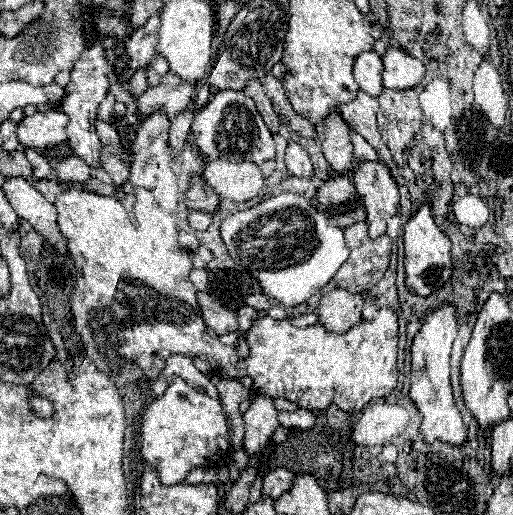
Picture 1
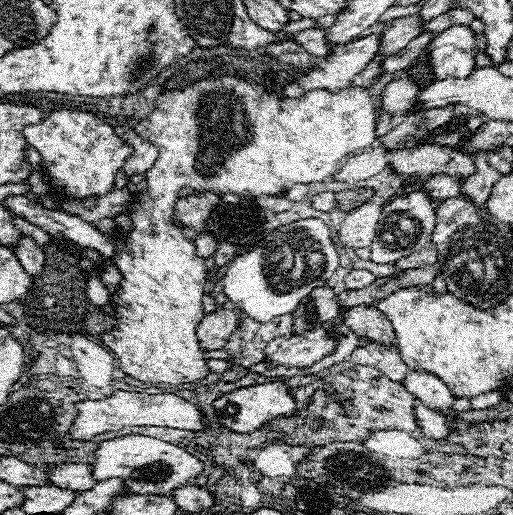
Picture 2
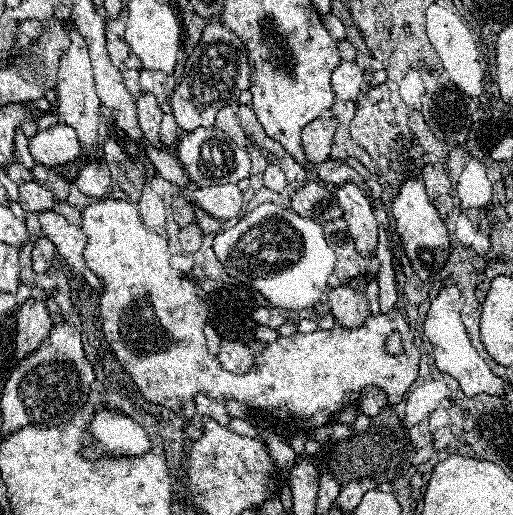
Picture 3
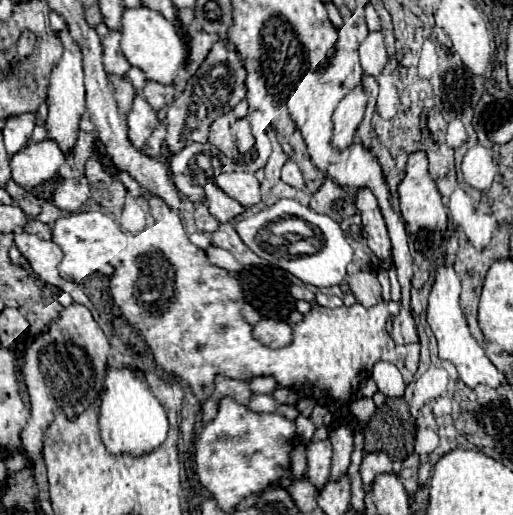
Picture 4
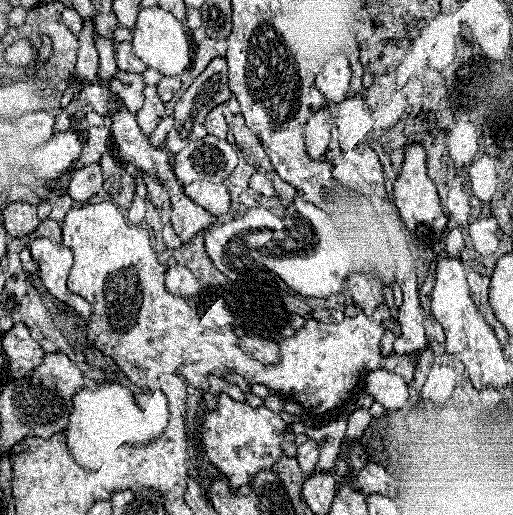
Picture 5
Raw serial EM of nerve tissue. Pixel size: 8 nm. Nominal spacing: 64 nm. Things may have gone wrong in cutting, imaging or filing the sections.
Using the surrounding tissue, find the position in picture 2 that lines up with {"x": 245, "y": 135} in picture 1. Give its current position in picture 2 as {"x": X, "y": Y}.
{"x": 395, "y": 238}

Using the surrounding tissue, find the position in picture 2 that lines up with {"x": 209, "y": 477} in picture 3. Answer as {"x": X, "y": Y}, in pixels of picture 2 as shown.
{"x": 77, "y": 133}

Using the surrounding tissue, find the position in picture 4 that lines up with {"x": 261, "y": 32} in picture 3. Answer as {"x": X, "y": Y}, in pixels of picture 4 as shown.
{"x": 268, "y": 34}

